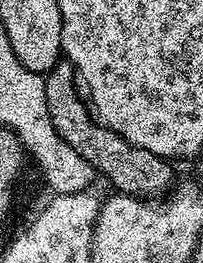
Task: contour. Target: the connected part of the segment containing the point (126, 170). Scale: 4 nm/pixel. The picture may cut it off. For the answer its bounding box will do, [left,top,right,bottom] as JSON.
[43,61,174,198]

